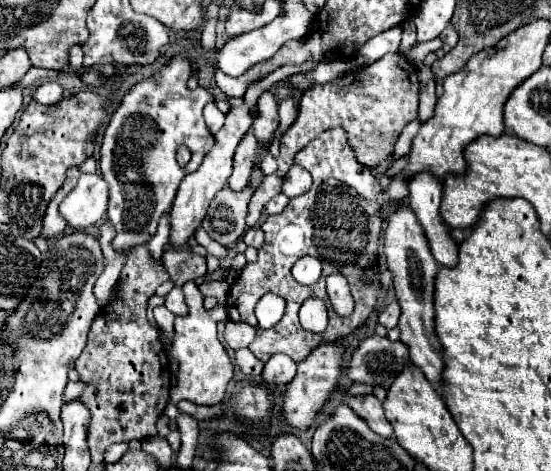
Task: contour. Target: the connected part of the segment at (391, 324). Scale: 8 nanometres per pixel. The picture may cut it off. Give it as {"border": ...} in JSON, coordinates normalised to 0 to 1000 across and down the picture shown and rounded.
{"border":[[[711,639],[690,665],[690,690],[697,690],[701,699],[715,699],[722,690],[722,673],[726,673],[726,648],[722,648],[722,639]]]}

